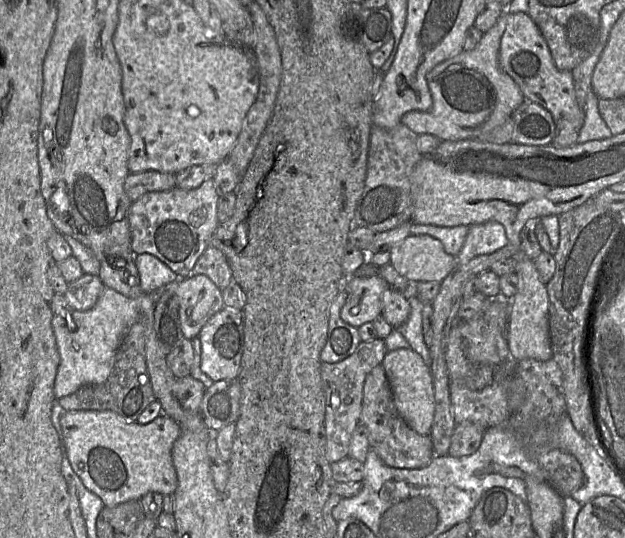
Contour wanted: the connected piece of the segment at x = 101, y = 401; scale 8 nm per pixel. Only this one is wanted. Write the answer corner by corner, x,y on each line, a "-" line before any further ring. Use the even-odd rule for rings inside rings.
141,322
134,323
126,333
115,355
112,371
103,383
82,386
76,392
57,400
65,411
110,410
129,421
137,421
143,410
156,400
146,365
145,335

